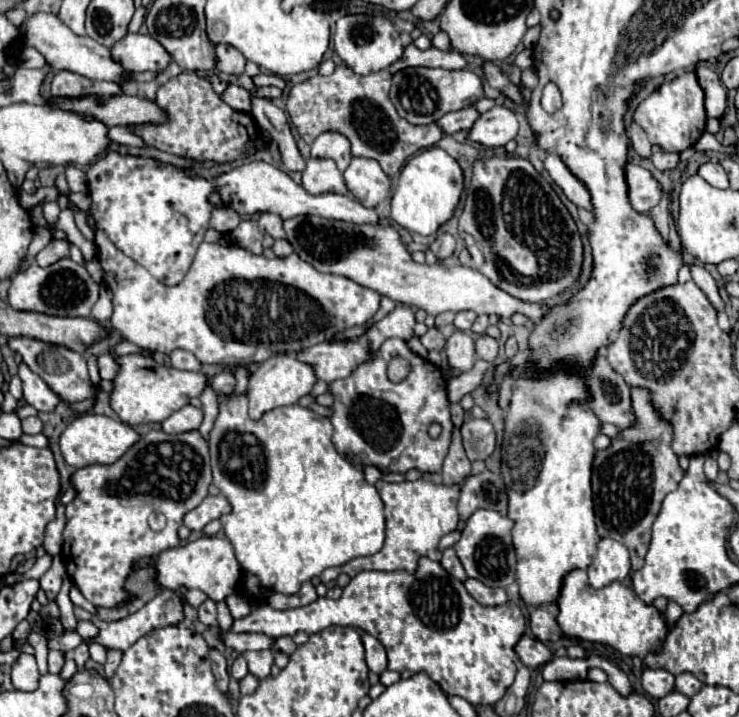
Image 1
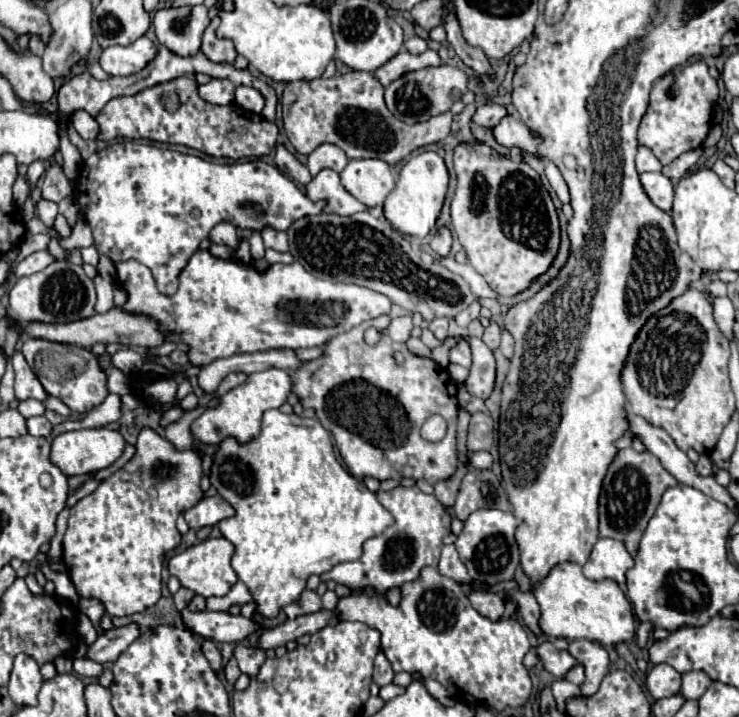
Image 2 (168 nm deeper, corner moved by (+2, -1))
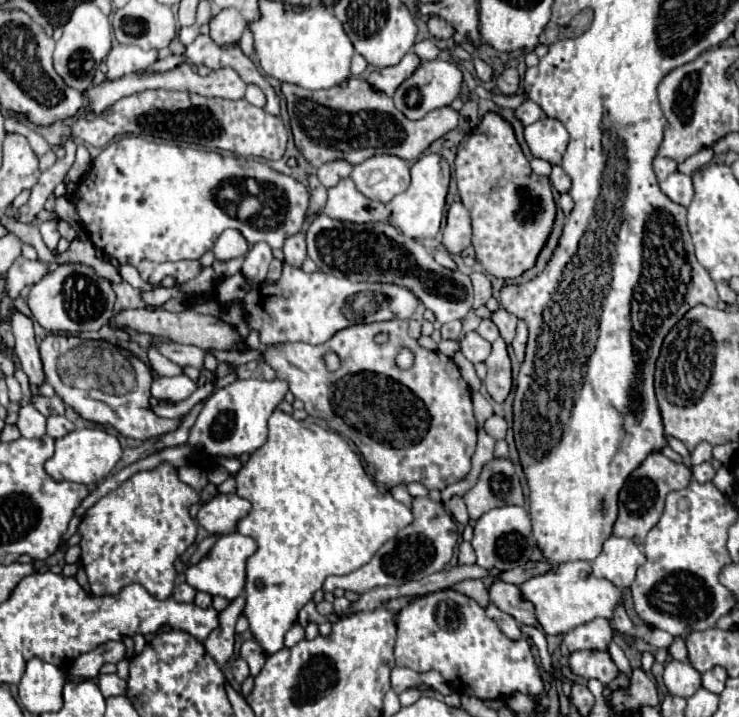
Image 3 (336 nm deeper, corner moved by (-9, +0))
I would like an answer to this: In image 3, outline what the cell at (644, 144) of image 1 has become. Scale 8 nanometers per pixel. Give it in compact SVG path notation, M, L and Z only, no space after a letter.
M655 157L653 161L653 167L655 167L655 175L659 181L665 181L671 173L677 171L677 163L667 159L667 157Z

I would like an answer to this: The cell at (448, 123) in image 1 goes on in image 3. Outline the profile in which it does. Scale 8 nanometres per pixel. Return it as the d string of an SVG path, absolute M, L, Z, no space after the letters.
M527 99L519 109L517 109L517 117L523 121L523 125L531 125L535 121L539 121L543 117L543 109L539 105L535 105L535 101Z

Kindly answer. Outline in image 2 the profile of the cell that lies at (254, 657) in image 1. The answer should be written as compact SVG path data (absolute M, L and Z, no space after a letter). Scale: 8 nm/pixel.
M238 646L234 650L234 658L240 664L240 670L248 676L256 676L260 672L260 666L266 660L266 652L260 648L246 648L246 646Z

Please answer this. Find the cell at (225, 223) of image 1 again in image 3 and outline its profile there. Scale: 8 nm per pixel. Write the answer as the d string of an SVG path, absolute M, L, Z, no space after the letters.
M227 229L221 233L221 237L217 239L213 253L217 261L229 261L233 257L245 255L249 251L249 245L245 241L245 237L237 231L237 229Z

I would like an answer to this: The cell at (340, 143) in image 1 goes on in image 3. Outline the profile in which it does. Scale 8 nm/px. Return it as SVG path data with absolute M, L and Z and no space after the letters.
M331 161L331 163L325 163L319 167L317 171L317 179L329 189L329 187L335 187L343 177L347 177L351 173L351 163L347 161Z

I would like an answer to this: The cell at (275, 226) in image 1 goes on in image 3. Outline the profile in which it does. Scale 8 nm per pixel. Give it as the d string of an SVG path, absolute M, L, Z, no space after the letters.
M301 233L287 237L285 245L283 245L283 253L285 253L285 263L291 267L301 269L303 261L307 259L307 245L305 245L305 237Z

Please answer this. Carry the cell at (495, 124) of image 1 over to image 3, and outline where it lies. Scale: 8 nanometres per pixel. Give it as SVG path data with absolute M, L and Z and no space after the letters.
M541 117L537 123L525 127L525 141L535 157L559 165L569 143L569 133L561 121Z

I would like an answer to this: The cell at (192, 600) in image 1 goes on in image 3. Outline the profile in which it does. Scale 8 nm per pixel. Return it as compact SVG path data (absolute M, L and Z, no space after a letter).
M179 583L173 591L173 599L175 601L183 601L183 603L193 603L193 597L195 597L195 589L191 589L191 585L187 583Z

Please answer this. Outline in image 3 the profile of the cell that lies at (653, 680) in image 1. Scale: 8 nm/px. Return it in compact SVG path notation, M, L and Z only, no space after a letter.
M673 659L665 665L663 683L671 695L689 699L701 687L701 673L693 665Z

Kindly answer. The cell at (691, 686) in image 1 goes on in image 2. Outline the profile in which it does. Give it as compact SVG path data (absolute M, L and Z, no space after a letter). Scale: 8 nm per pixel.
M686 672L682 674L682 696L686 700L696 700L706 692L710 682L712 680L704 672Z

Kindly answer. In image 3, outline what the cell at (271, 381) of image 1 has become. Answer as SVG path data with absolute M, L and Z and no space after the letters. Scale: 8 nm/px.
M235 379L227 387L217 389L205 401L195 425L189 431L187 443L193 447L197 463L211 467L215 457L239 457L259 449L267 441L267 419L281 403L287 389L289 387L283 379Z

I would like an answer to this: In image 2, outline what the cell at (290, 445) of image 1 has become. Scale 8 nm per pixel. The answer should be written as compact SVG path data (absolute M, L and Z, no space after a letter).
M266 410L262 430L256 438L240 444L236 438L228 436L216 446L208 478L218 494L236 510L234 518L220 520L218 528L222 536L234 544L232 568L252 592L258 612L262 612L266 618L274 618L280 608L296 602L306 588L308 576L324 574L340 562L358 560L362 554L362 544L368 538L382 534L394 522L392 514L376 500L376 494L372 494L362 480L354 478L336 460L332 434L316 418Z

